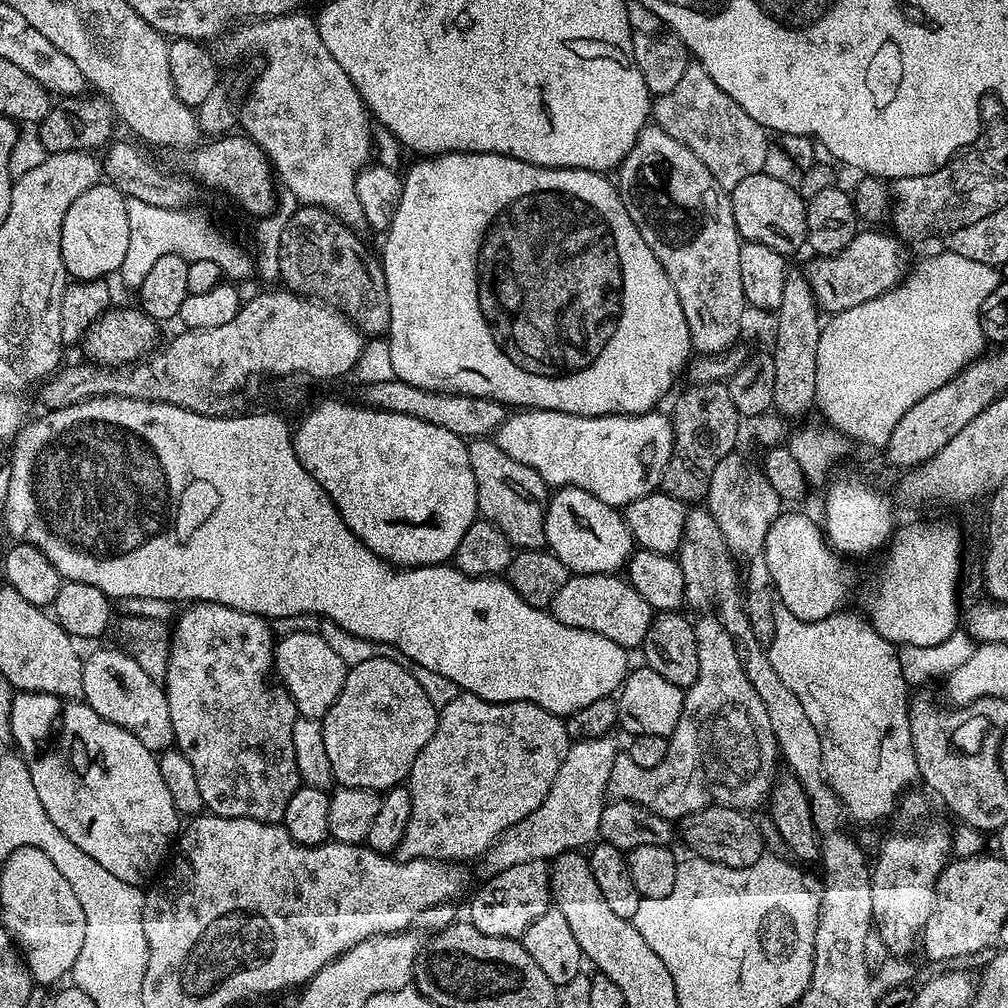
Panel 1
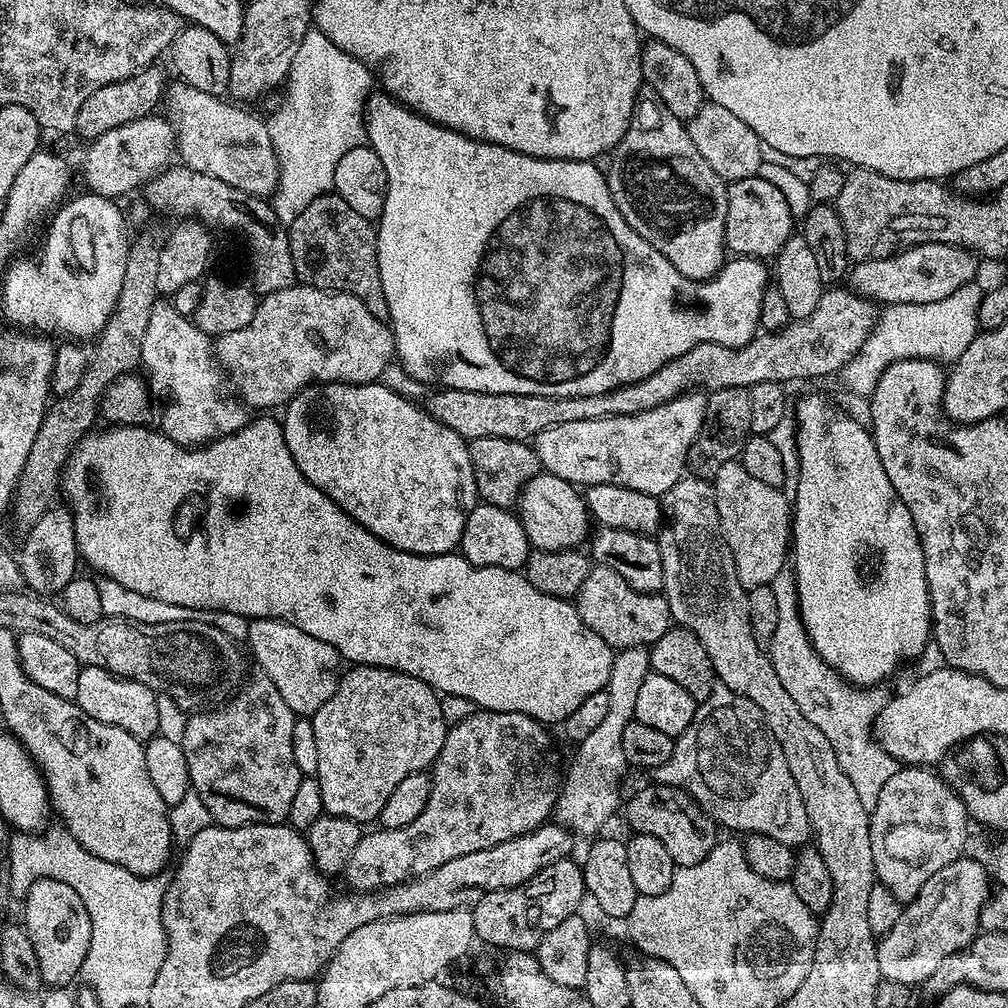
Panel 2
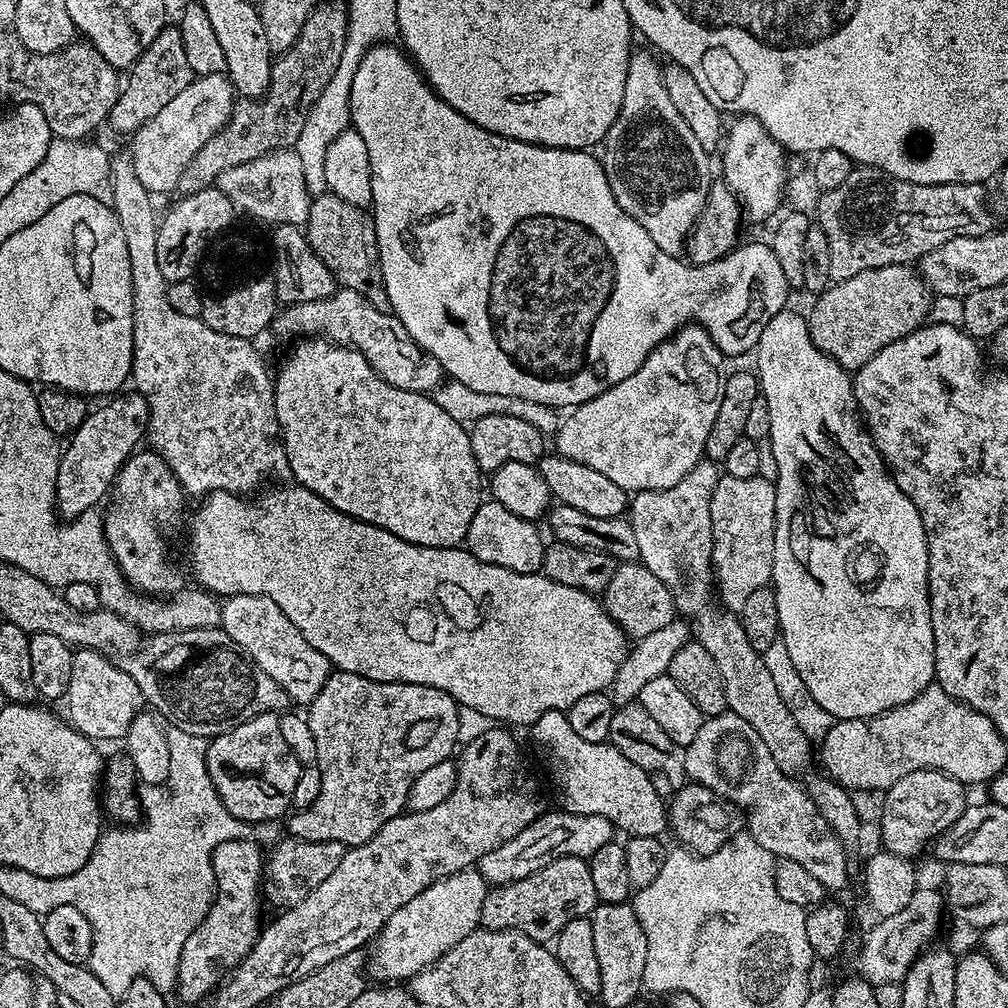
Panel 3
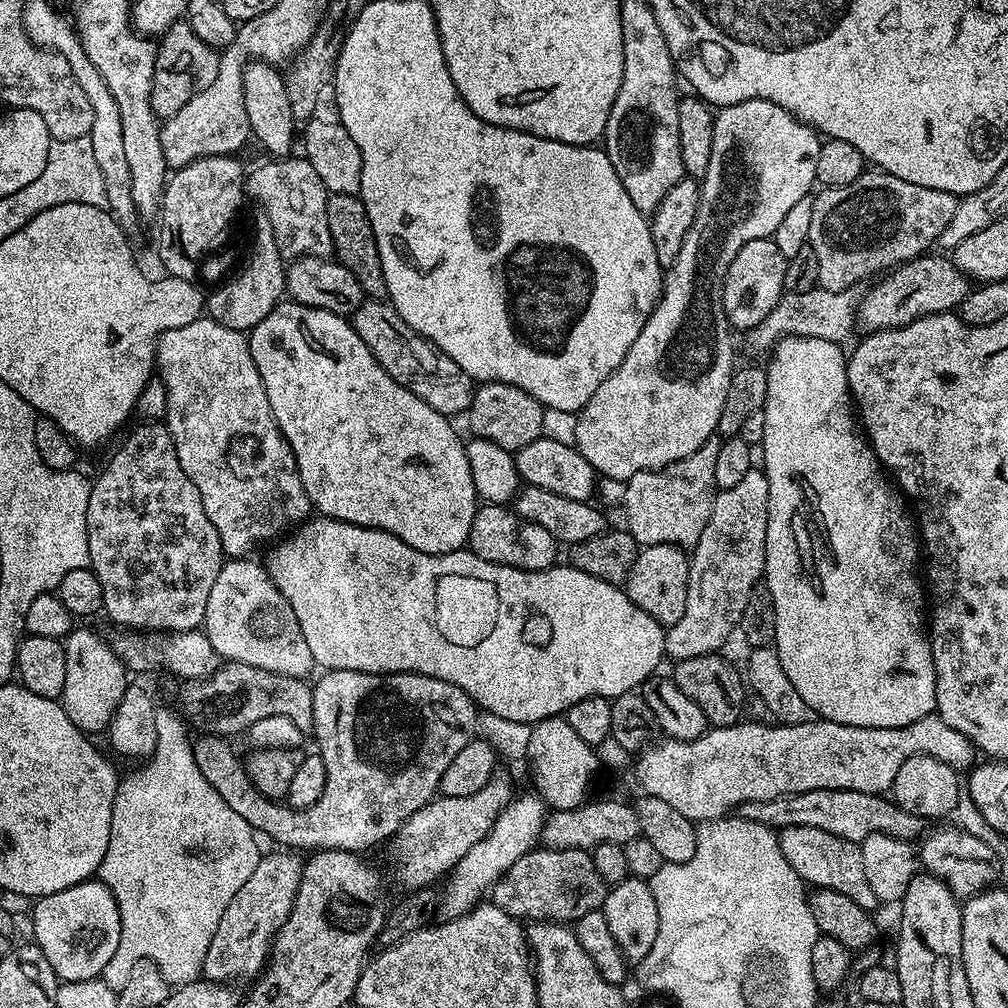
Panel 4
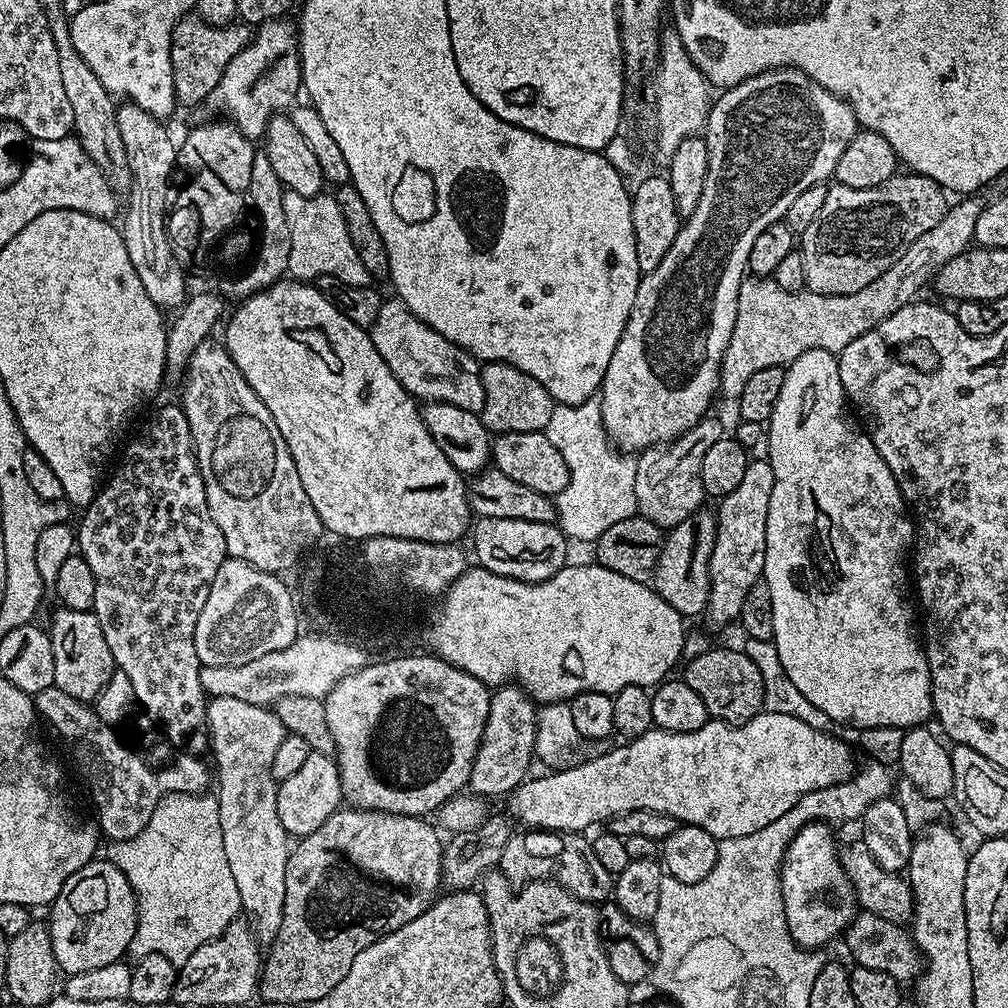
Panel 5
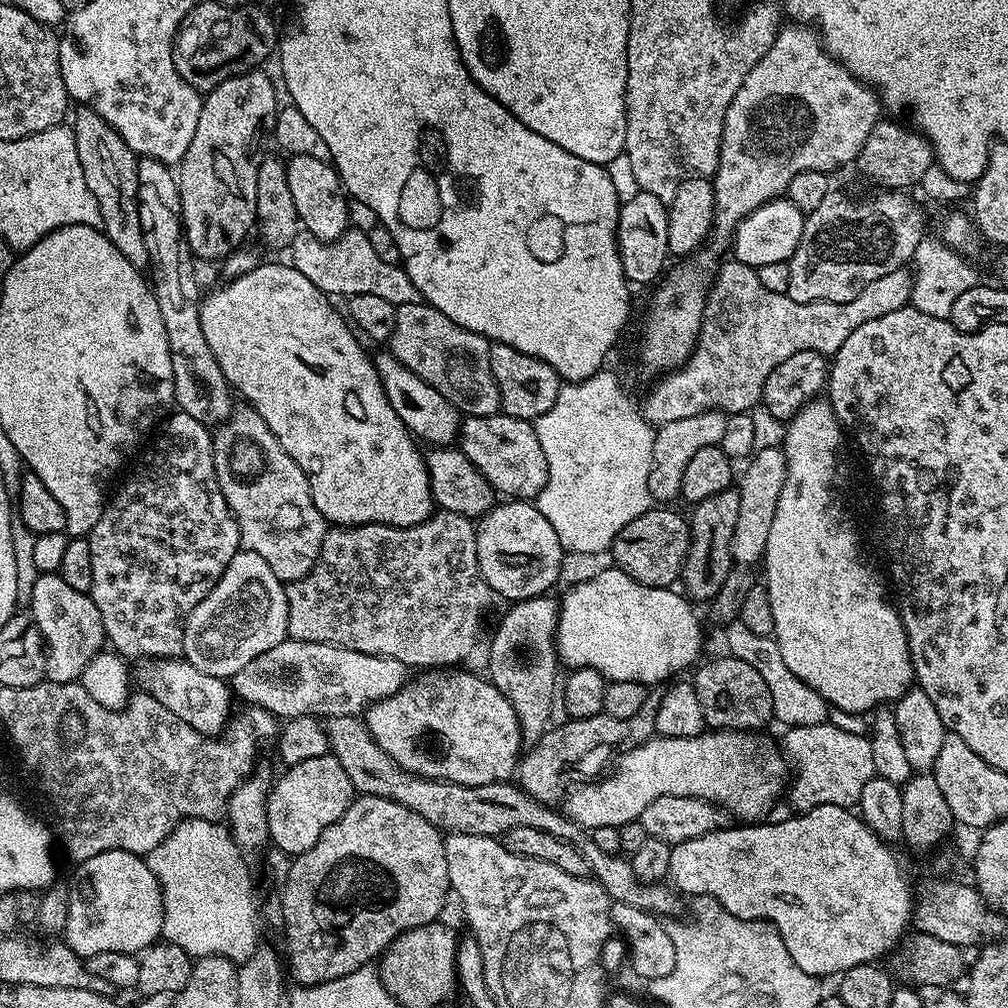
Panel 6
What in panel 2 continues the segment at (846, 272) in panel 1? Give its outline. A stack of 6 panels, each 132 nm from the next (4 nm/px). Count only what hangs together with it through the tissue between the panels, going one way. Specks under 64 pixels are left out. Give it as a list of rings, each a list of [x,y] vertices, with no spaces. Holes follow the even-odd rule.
[[[942,242],[915,244],[913,248],[901,248],[886,258],[859,261],[851,269],[850,284],[859,296],[880,306],[942,302],[942,298],[950,298],[954,290],[977,279],[976,263],[977,257],[966,248],[955,248]]]

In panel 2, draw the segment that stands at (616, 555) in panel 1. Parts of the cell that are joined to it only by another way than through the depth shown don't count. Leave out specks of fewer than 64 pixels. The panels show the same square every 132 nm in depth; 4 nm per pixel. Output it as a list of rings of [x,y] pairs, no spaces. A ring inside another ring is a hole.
[[[540,471],[537,476],[530,478],[522,490],[518,501],[518,515],[522,526],[526,530],[529,545],[536,550],[566,550],[567,548],[579,549],[580,543],[587,541],[590,536],[590,517],[588,507],[584,501],[581,489],[577,485],[566,482],[549,472]]]

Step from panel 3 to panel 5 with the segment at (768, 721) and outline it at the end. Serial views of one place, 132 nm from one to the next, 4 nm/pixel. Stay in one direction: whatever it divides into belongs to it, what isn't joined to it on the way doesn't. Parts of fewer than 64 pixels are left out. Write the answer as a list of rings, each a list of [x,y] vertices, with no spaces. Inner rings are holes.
[[[705,418],[686,430],[666,446],[645,448],[636,460],[634,498],[639,515],[658,527],[671,530],[678,522],[686,522],[699,508],[705,507],[706,493],[702,486],[702,454],[726,435],[720,420]]]

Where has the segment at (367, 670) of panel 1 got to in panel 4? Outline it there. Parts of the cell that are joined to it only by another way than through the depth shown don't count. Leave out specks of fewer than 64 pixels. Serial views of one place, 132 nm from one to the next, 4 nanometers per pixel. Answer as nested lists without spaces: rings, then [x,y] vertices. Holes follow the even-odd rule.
[[[328,670],[323,673],[324,677],[321,678],[320,681],[315,681],[312,684],[312,698],[314,700],[314,722],[312,723],[311,735],[313,737],[316,736],[316,744],[318,747],[318,755],[322,758],[322,762],[326,762],[326,786],[322,790],[322,798],[318,798],[318,802],[314,802],[314,806],[310,806],[309,808],[290,808],[287,803],[277,802],[274,800],[269,800],[267,796],[263,796],[261,792],[257,790],[254,786],[254,782],[250,782],[250,778],[248,777],[248,770],[243,759],[240,760],[238,757],[232,753],[232,748],[227,739],[222,736],[217,736],[215,734],[200,734],[192,740],[192,753],[194,754],[194,762],[198,762],[198,770],[202,770],[202,774],[206,777],[206,782],[210,782],[210,786],[214,786],[214,790],[218,790],[218,795],[222,797],[226,806],[230,806],[236,813],[238,813],[242,818],[246,818],[246,822],[249,826],[254,830],[259,830],[265,832],[266,835],[269,836],[270,839],[273,840],[273,845],[283,846],[288,850],[301,850],[300,848],[308,848],[307,850],[323,850],[325,848],[333,848],[334,850],[346,850],[347,852],[355,852],[357,854],[364,854],[364,851],[367,848],[372,848],[375,844],[383,845],[385,842],[392,839],[393,836],[396,835],[396,831],[402,827],[402,825],[407,822],[415,812],[418,810],[422,810],[422,806],[426,806],[428,803],[433,800],[433,798],[437,795],[438,789],[440,787],[440,779],[442,778],[442,774],[446,770],[446,766],[450,766],[451,759],[454,758],[454,754],[458,754],[458,750],[462,750],[462,746],[466,746],[468,743],[472,741],[474,738],[474,733],[476,732],[476,719],[478,717],[478,709],[476,704],[470,699],[469,696],[466,695],[462,690],[458,690],[458,686],[454,686],[450,682],[442,682],[438,678],[430,678],[429,676],[423,676],[422,674],[418,674],[417,672],[390,672],[387,674],[370,674],[369,672],[359,672],[358,670]]]

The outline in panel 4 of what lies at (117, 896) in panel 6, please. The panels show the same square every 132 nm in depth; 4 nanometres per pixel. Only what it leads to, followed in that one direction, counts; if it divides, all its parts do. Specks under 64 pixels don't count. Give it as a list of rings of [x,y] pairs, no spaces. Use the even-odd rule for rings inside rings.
[[[98,878],[84,880],[61,892],[39,897],[31,905],[34,943],[46,954],[57,981],[82,982],[103,977],[106,962],[118,950],[122,922],[114,894]]]

